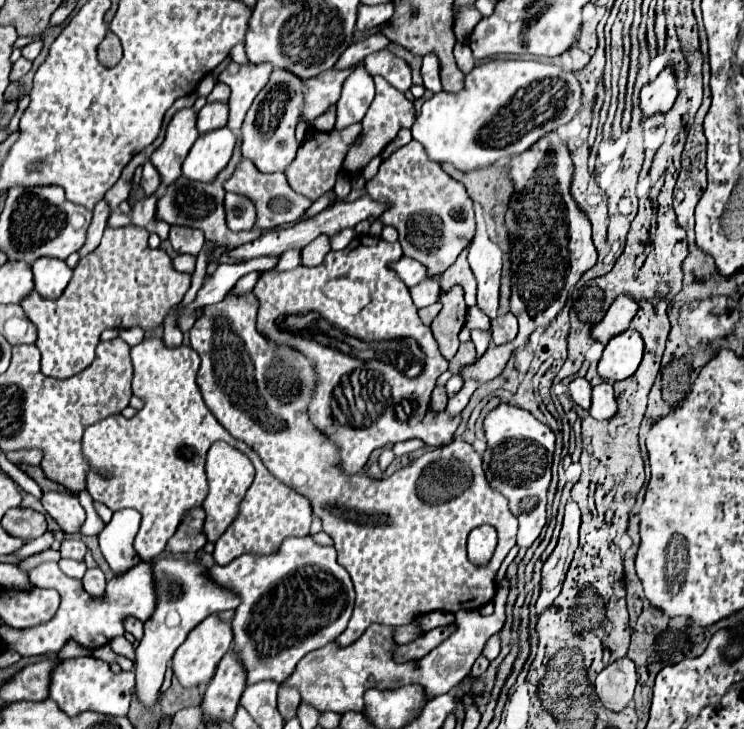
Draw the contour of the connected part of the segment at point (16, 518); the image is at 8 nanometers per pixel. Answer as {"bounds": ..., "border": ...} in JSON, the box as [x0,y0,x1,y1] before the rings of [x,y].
{"bounds":[2,508,48,542],"border":[[[12,508],[4,514],[2,518],[2,528],[10,534],[10,536],[18,536],[26,542],[42,536],[48,530],[48,522],[46,516],[32,510],[32,508]]]}

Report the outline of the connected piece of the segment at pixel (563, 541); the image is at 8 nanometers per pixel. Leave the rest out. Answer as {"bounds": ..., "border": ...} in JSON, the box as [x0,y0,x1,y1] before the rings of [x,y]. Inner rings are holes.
{"bounds":[536,500,580,616],"border":[[[568,500],[558,544],[542,566],[540,598],[536,602],[536,614],[538,616],[542,612],[546,612],[552,606],[552,602],[556,600],[556,596],[560,594],[560,588],[562,588],[564,576],[568,572],[568,566],[572,562],[574,550],[578,548],[578,536],[580,536],[578,532],[580,532],[580,510],[578,510],[576,502]]]}

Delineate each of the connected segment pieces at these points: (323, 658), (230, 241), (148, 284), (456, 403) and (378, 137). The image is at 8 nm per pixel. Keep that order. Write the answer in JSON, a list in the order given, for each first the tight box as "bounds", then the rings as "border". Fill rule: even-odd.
[{"bounds":[282,576,510,712],"border":[[[505,576],[500,582],[495,595],[495,610],[490,616],[481,616],[476,610],[460,610],[455,613],[455,623],[458,630],[454,630],[444,644],[436,646],[432,652],[428,652],[420,660],[410,660],[398,664],[394,660],[394,650],[396,650],[396,640],[394,640],[394,626],[384,626],[384,624],[372,624],[356,642],[352,642],[346,648],[340,648],[336,642],[318,648],[302,662],[298,664],[298,670],[290,674],[286,682],[282,682],[282,688],[296,688],[302,696],[302,702],[314,706],[320,712],[360,712],[364,706],[362,694],[368,688],[396,688],[392,684],[422,684],[426,688],[426,694],[438,696],[450,692],[472,668],[474,660],[480,656],[486,640],[492,634],[498,634],[506,619],[505,606],[509,594],[510,583]]]},{"bounds":[156,140,262,250],"border":[[[238,140],[238,146],[234,148],[234,154],[232,154],[232,160],[228,162],[228,166],[216,176],[214,182],[210,184],[204,184],[202,188],[198,188],[198,182],[192,182],[184,176],[180,176],[174,184],[170,184],[160,200],[158,200],[158,212],[156,212],[156,218],[158,220],[164,220],[168,224],[182,224],[182,226],[192,226],[192,228],[200,228],[204,234],[206,234],[206,240],[214,242],[216,246],[228,246],[228,250],[240,246],[240,244],[246,244],[246,242],[252,242],[254,238],[261,236],[262,231],[253,228],[250,231],[232,232],[228,226],[226,226],[226,210],[222,210],[222,198],[226,194],[224,190],[224,182],[226,178],[230,178],[230,174],[234,174],[234,168],[238,166],[238,162],[242,162],[242,154],[240,154],[240,140]]]},{"bounds":[20,226,192,378],"border":[[[136,226],[106,228],[102,242],[88,256],[80,258],[74,276],[58,300],[42,300],[36,292],[20,306],[38,330],[36,346],[42,354],[42,372],[52,378],[70,378],[86,370],[94,360],[100,334],[106,328],[156,330],[170,310],[182,302],[192,282],[190,274],[178,272],[170,256],[148,246],[148,230]]]},{"bounds":[446,382,478,414],"border":[[[466,382],[466,384],[464,384],[464,390],[460,390],[454,398],[448,400],[446,412],[448,412],[448,414],[460,414],[460,412],[464,410],[464,406],[468,404],[468,400],[470,400],[470,396],[472,396],[472,392],[474,392],[476,388],[478,388],[478,382]]]},{"bounds":[344,78,416,174],"border":[[[374,78],[374,82],[376,82],[376,96],[374,96],[364,120],[362,120],[364,140],[358,148],[350,148],[350,152],[346,154],[346,160],[344,160],[344,170],[348,174],[360,172],[372,156],[376,156],[390,140],[394,140],[394,136],[398,134],[400,128],[412,128],[412,124],[416,120],[414,104],[410,100],[406,100],[406,96],[402,92],[394,90],[394,86],[390,86],[384,78]]]}]

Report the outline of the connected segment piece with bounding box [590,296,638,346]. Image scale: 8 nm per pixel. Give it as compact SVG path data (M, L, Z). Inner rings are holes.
M618 296L610 306L610 310L606 312L606 316L602 318L602 322L598 322L594 330L590 330L590 336L606 346L618 332L630 328L630 320L634 318L636 310L638 304L630 296Z

